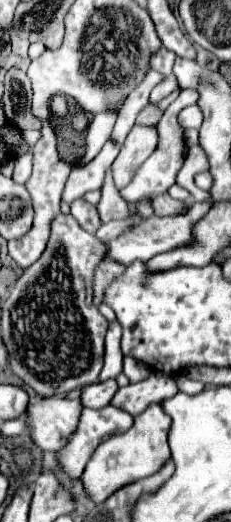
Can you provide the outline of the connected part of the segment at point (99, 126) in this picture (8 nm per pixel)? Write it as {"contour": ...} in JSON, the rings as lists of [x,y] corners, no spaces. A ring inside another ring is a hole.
{"contour":[[[110,108],[110,110],[102,110],[94,116],[94,120],[90,122],[88,132],[86,132],[86,150],[84,150],[82,160],[92,160],[100,152],[104,142],[110,138],[110,132],[116,122],[116,114],[118,114],[118,110]]]}

